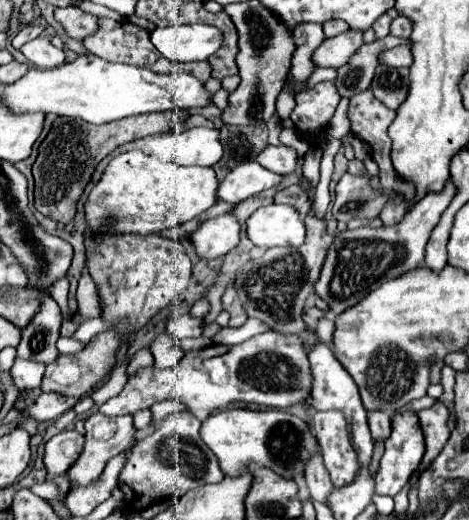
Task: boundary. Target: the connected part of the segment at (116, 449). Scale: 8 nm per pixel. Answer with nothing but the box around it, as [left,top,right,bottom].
[65,411,135,489]

